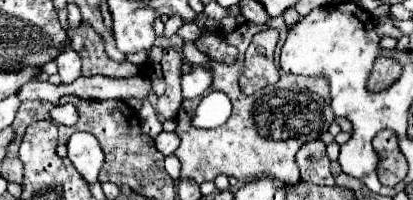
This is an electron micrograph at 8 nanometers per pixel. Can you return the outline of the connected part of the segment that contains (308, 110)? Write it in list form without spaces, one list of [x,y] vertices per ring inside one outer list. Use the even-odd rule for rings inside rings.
[[[280,16],[269,19],[267,23],[262,25],[254,24],[254,22],[242,24],[232,34],[224,36],[226,42],[230,42],[232,46],[238,48],[238,60],[232,66],[210,62],[212,70],[214,70],[214,80],[212,80],[212,86],[208,88],[208,92],[220,90],[220,92],[228,94],[228,98],[232,102],[232,116],[228,118],[228,122],[224,122],[218,128],[198,130],[198,128],[192,128],[190,122],[194,118],[194,112],[196,112],[202,96],[182,102],[180,112],[178,112],[178,128],[176,128],[176,134],[180,136],[180,146],[174,152],[174,156],[182,164],[180,180],[192,178],[198,184],[202,184],[206,180],[214,180],[218,174],[234,176],[238,180],[272,176],[280,184],[288,184],[288,182],[296,184],[300,180],[296,152],[300,150],[300,146],[304,142],[316,140],[316,138],[320,138],[322,132],[328,130],[328,126],[334,120],[334,112],[330,106],[330,92],[328,92],[326,80],[300,78],[300,76],[288,74],[281,69],[279,65],[280,53],[288,30],[284,18]],[[263,27],[271,27],[279,31],[280,37],[275,48],[274,60],[280,78],[276,84],[272,84],[252,96],[246,96],[238,88],[238,74],[242,70],[244,52],[250,44],[252,36],[258,34],[260,30],[264,30]]]

